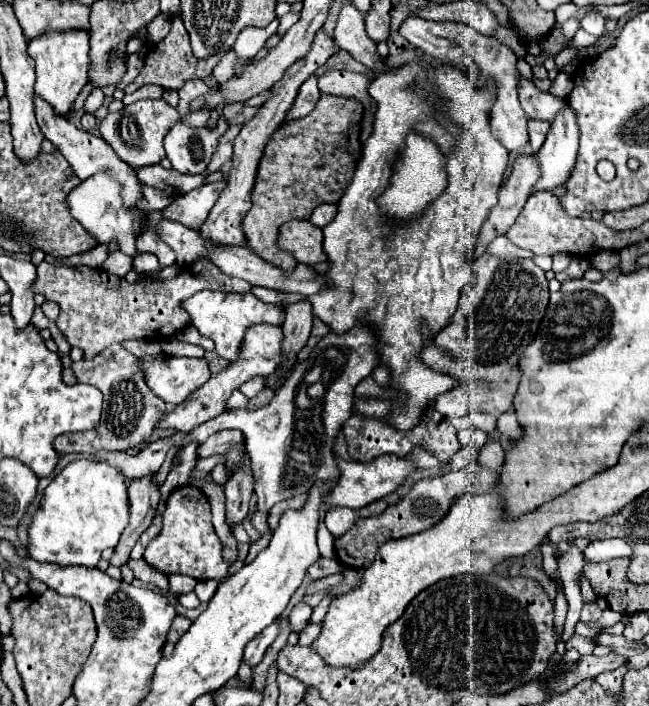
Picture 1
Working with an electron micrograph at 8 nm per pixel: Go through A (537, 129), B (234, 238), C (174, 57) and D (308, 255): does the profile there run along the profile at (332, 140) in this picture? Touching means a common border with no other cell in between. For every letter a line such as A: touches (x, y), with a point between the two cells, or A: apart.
A: apart
B: touches (254, 185)
C: apart
D: touches (278, 236)

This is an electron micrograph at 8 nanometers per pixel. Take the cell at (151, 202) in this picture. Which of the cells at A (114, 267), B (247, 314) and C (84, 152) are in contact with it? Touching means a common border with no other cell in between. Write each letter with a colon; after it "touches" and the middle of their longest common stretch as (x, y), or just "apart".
A: apart
B: apart
C: touches (140, 195)

